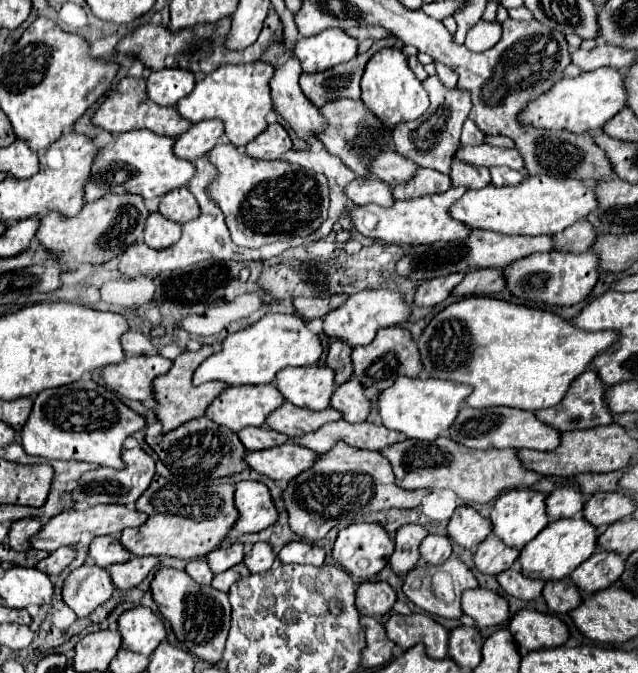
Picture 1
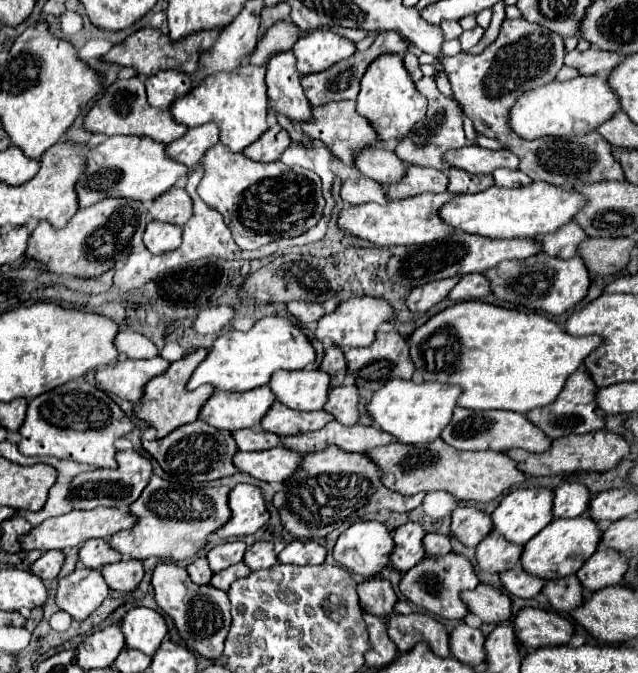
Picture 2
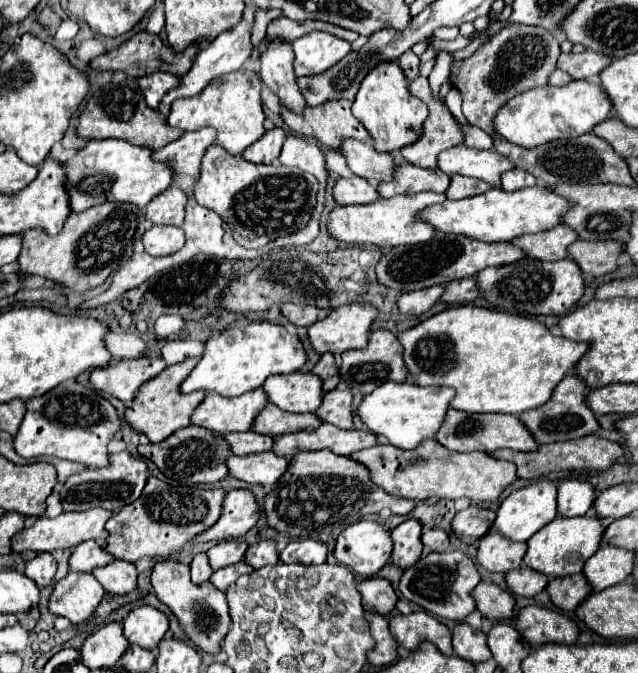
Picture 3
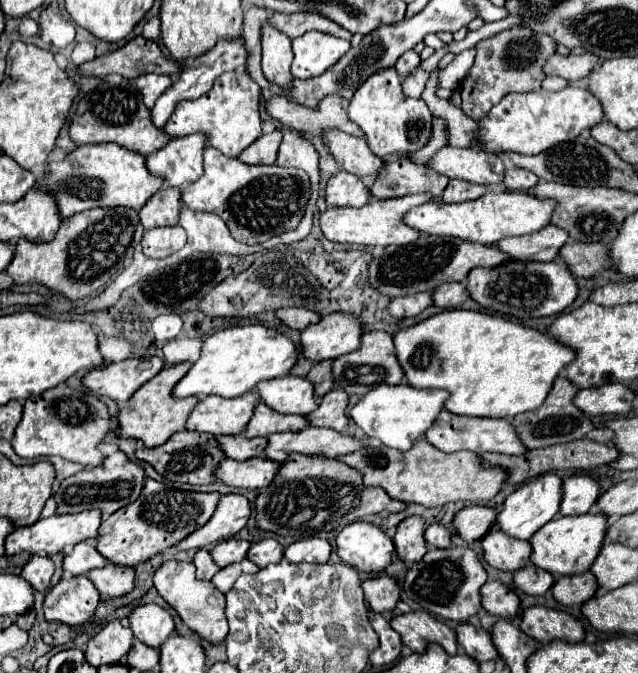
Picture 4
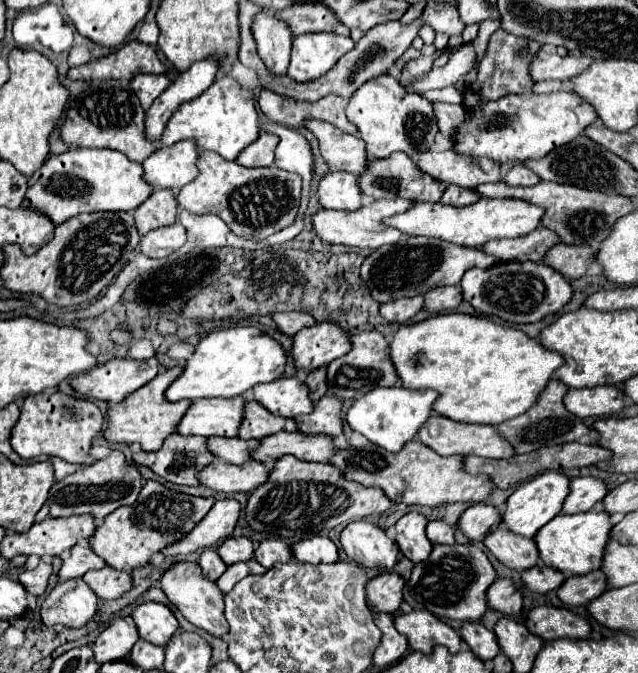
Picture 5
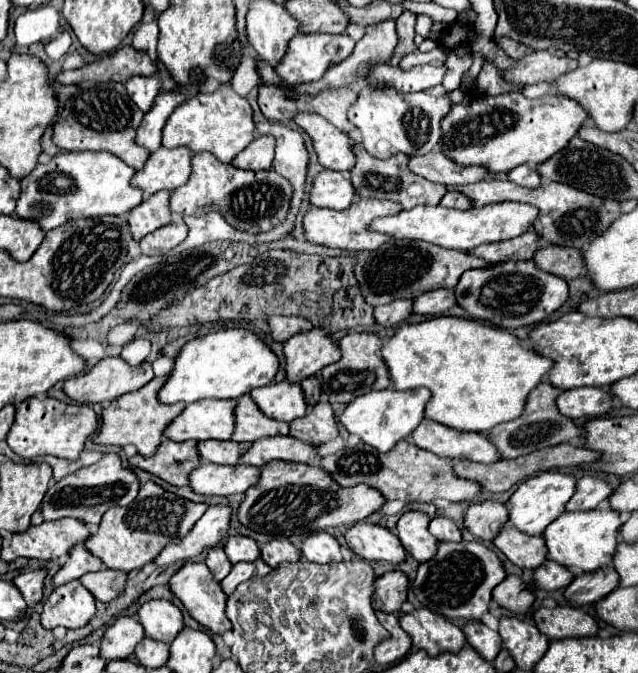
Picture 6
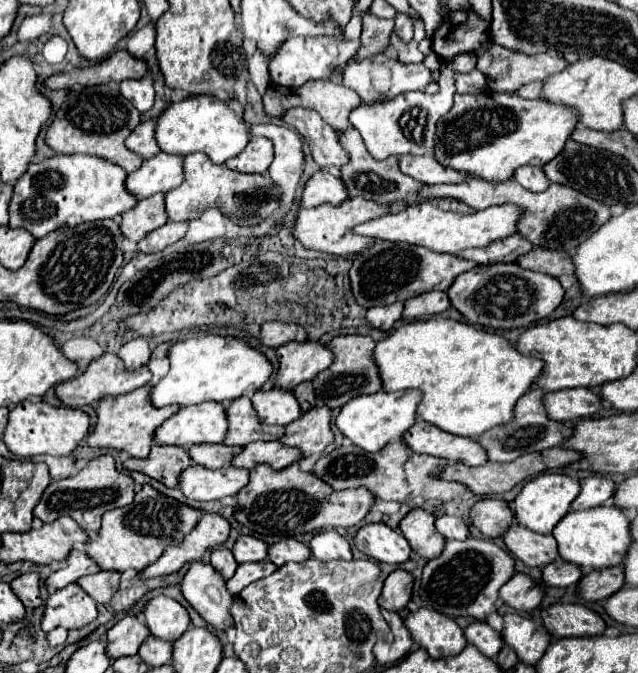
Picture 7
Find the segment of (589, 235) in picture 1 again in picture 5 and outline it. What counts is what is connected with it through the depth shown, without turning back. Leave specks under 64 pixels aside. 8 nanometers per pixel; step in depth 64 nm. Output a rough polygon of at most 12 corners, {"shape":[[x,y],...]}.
{"shape":[[540,226],[520,238],[486,242],[484,252],[508,260],[544,262],[558,242]]}

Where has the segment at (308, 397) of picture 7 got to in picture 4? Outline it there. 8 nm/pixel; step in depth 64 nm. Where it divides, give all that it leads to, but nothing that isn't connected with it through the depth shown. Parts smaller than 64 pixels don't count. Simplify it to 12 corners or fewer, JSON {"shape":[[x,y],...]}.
{"shape":[[332,360],[314,364],[306,376],[316,396],[332,390]]}

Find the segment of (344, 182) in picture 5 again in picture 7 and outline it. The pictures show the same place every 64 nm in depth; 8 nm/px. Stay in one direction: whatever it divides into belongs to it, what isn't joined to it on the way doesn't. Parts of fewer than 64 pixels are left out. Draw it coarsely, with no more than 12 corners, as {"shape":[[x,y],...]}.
{"shape":[[316,172],[302,192],[302,206],[340,206],[348,188],[340,176]]}

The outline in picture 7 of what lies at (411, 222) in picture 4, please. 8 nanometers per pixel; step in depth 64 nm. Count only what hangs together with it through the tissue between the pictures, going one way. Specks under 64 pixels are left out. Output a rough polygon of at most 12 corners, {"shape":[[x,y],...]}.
{"shape":[[424,202],[356,234],[458,254],[518,234],[520,206],[472,214]]}

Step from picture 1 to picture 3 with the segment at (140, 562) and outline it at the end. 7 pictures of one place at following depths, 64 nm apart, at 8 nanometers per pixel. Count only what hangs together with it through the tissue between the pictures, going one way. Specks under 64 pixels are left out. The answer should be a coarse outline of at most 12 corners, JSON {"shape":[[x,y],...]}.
{"shape":[[116,560],[92,570],[106,592],[136,590],[136,564]]}

